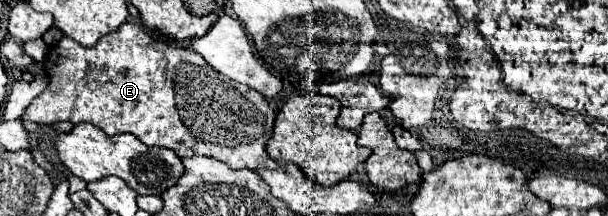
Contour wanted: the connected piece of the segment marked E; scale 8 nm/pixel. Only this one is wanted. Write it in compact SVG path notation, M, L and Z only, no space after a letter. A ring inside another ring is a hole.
M122 23L118 31L104 35L98 39L94 47L84 47L80 43L74 43L70 37L62 37L46 55L44 59L44 73L48 77L48 87L34 97L34 101L26 107L22 113L22 121L34 121L34 123L60 123L70 121L74 125L78 123L92 123L100 127L106 135L120 135L120 133L134 133L144 145L148 147L168 147L172 149L180 159L190 155L206 155L214 157L218 161L224 161L230 169L278 169L280 165L268 157L266 143L268 137L262 133L258 141L250 141L250 145L234 145L234 149L226 149L226 145L206 145L206 141L198 141L198 137L190 137L190 129L182 125L182 117L178 117L178 109L174 109L174 85L170 85L170 45L165 41L156 41L154 37L142 26L134 23Z

